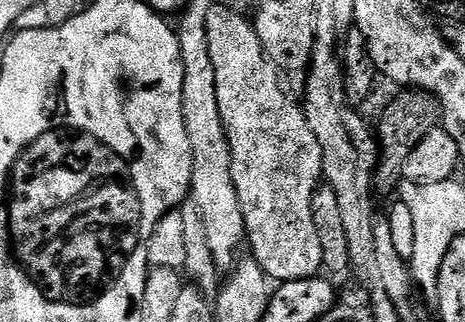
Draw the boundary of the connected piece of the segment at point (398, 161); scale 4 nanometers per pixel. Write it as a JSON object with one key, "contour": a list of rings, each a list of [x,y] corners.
{"contour":[[[409,89],[400,92],[383,111],[378,125],[375,125],[376,142],[379,144],[379,161],[372,183],[374,194],[381,198],[391,194],[400,186],[405,163],[421,138],[433,131],[441,121],[439,103],[425,91]]]}

